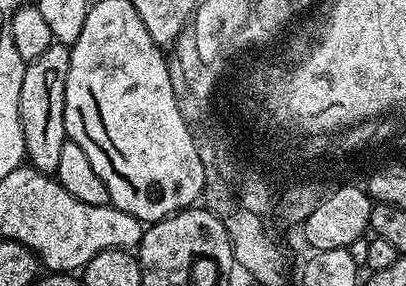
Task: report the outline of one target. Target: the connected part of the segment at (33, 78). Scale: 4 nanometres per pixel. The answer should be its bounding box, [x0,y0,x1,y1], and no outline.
[19,42,71,176]

